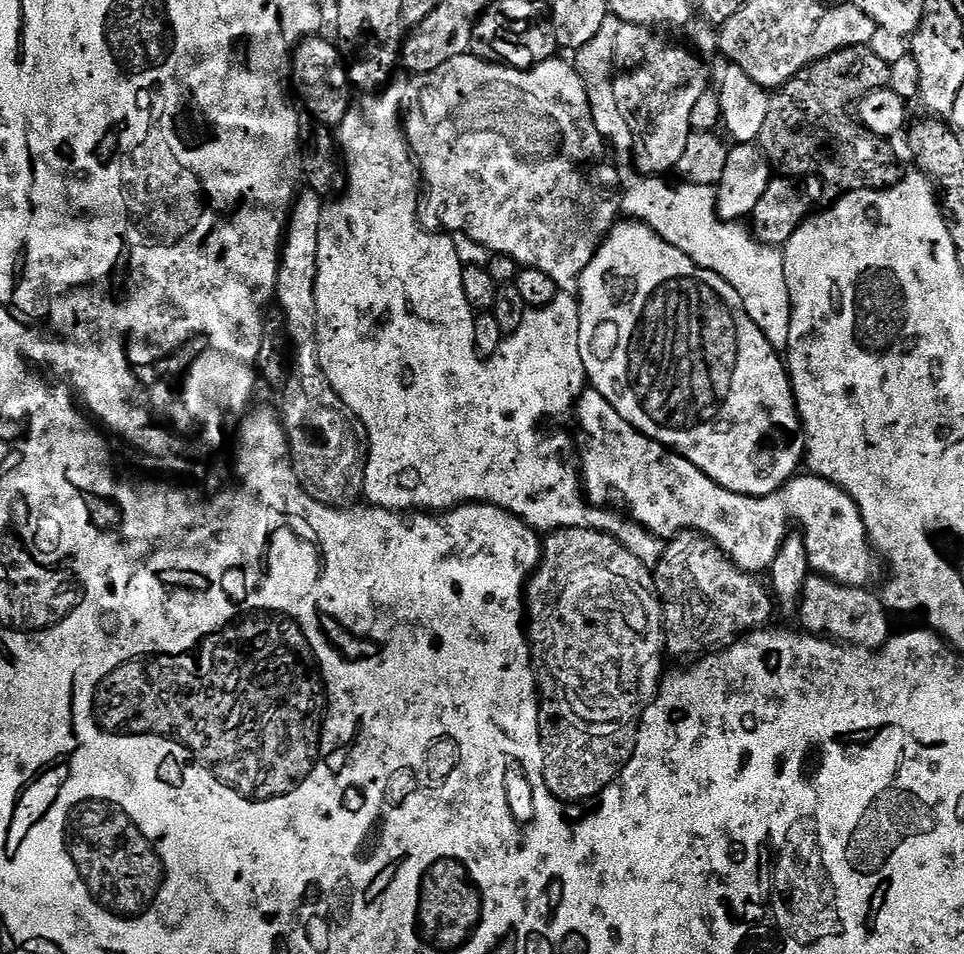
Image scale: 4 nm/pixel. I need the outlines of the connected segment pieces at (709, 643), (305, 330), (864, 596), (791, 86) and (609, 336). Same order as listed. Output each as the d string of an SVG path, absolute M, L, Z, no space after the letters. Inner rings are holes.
M677 532L667 541L662 558L654 570L654 587L664 614L666 648L676 656L696 658L709 650L719 649L756 629L765 627L774 614L774 597L765 581L753 573L743 572L718 545L700 532Z
M301 187L292 201L280 249L274 300L284 316L292 343L292 370L282 389L282 423L288 434L292 462L304 489L329 508L346 508L355 505L364 494L368 435L360 419L338 398L326 374L322 374L322 362L318 358L318 302L314 290L318 278L318 230L325 211L321 196L310 187Z
M819 574L809 575L802 593L798 620L801 620L803 631L819 634L827 639L849 645L853 648L879 650L888 641L890 613L884 606L883 599L867 587L852 588L840 584Z
M871 46L843 48L809 68L771 93L770 114L758 141L773 169L789 177L821 176L841 193L865 186L891 186L900 179L896 152L883 136L874 134L860 121L854 106L869 92L887 89L892 65L878 58Z
M621 219L616 225L609 230L607 238L600 243L600 248L594 254L594 258L590 262L590 266L586 266L586 270L580 276L578 285L578 299L580 302L580 329L578 330L578 350L582 350L582 366L584 367L584 375L587 383L591 387L598 390L598 394L602 394L602 398L606 398L606 402L610 402L610 406L614 406L614 410L618 410L618 414L622 414L622 418L626 418L626 422L630 422L642 434L649 436L651 440L657 440L659 444L665 448L672 449L673 452L679 452L681 456L685 456L690 463L698 466L698 470L710 477L718 486L722 486L731 492L738 494L746 494L747 496L769 496L774 494L780 488L783 488L793 476L797 475L802 468L802 444L798 437L802 432L802 417L796 411L796 398L792 395L792 382L788 378L788 369L785 361L778 357L777 349L773 348L772 343L762 334L760 327L750 318L750 314L746 314L746 306L742 306L742 298L738 298L738 290L734 290L734 286L730 286L730 282L726 282L726 278L722 278L718 274L714 274L705 268L699 268L695 262L686 254L682 254L682 250L678 250L678 246L670 246L662 237L651 228L648 224L643 224L640 220Z

